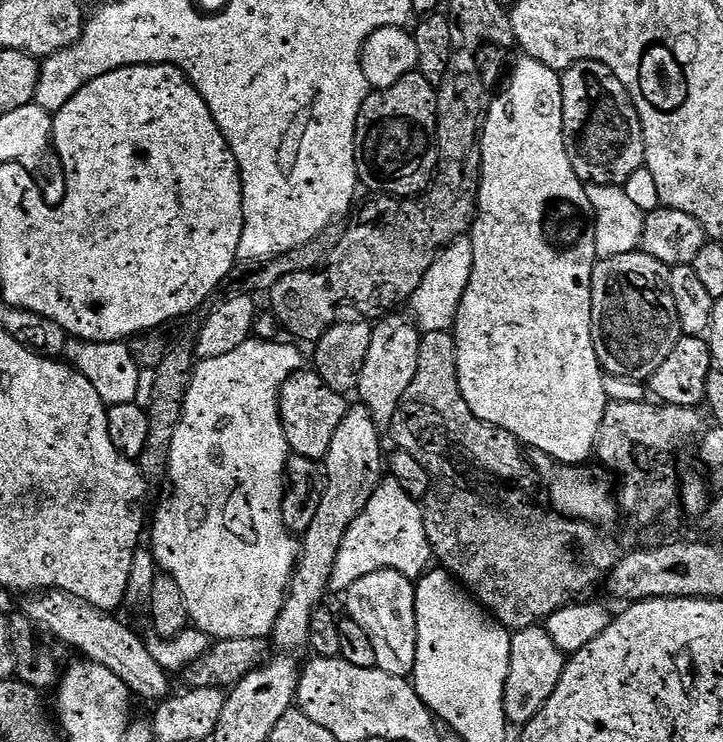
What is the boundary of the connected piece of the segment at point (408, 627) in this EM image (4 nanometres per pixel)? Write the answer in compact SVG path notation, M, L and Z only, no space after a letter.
M393 568L378 570L374 574L366 574L366 578L358 578L354 586L346 593L348 599L347 615L366 634L370 634L370 642L374 642L376 667L386 674L411 677L416 665L416 585L411 579L398 574Z

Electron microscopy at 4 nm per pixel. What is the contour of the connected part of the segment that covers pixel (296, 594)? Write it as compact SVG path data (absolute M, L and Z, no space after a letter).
M359 402L349 407L346 418L342 418L335 431L334 442L322 461L326 477L322 506L318 506L318 514L314 522L310 522L310 530L302 533L300 559L274 629L274 644L276 640L277 646L284 652L300 652L308 648L312 619L325 603L324 595L329 595L342 538L346 538L346 530L350 530L354 518L366 510L374 490L385 479L386 452L380 449L380 436L381 429L377 428L374 418L370 418L370 410Z

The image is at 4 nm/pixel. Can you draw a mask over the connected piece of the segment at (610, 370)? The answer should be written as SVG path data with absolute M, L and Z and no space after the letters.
M637 250L630 254L618 254L609 260L597 259L592 275L592 337L596 343L600 367L609 377L651 381L658 366L670 358L670 350L678 346L681 335L678 310L668 285L668 272L666 266L658 262L658 258L649 252Z

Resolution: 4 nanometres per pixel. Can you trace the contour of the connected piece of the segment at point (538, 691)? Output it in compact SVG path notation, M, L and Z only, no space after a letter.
M547 627L522 628L512 632L510 670L504 691L504 709L509 725L529 724L538 714L538 710L546 706L550 694L554 694L562 678L565 663L565 653L558 646L554 646L554 638L550 638Z

